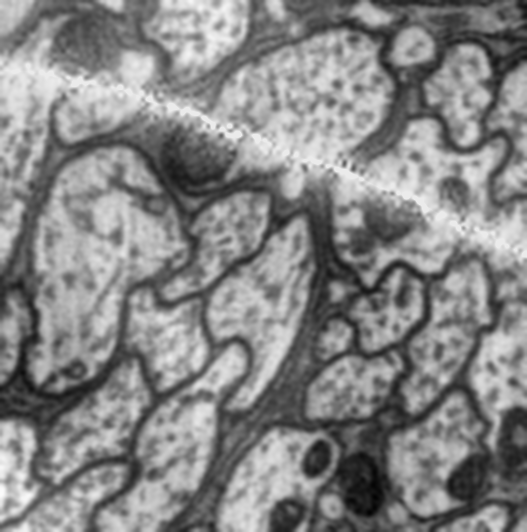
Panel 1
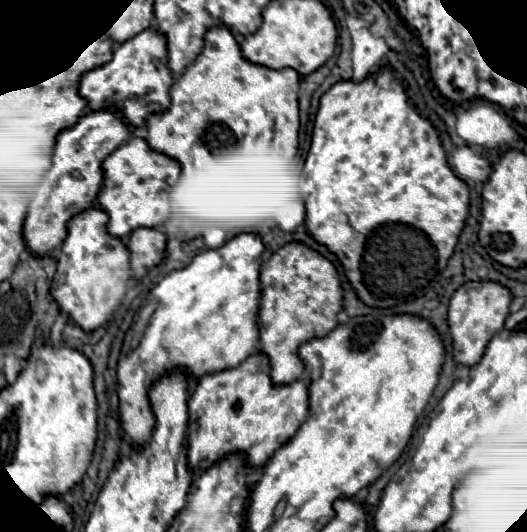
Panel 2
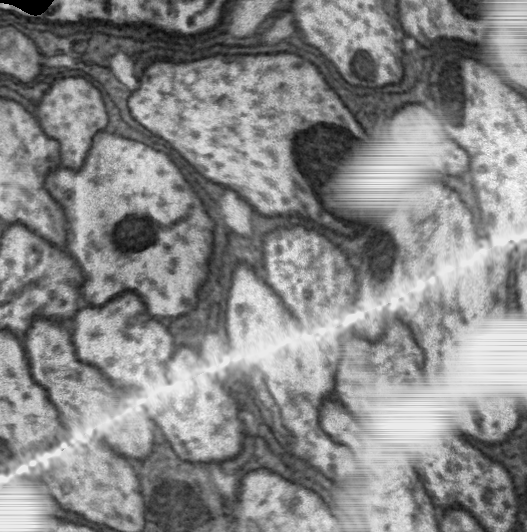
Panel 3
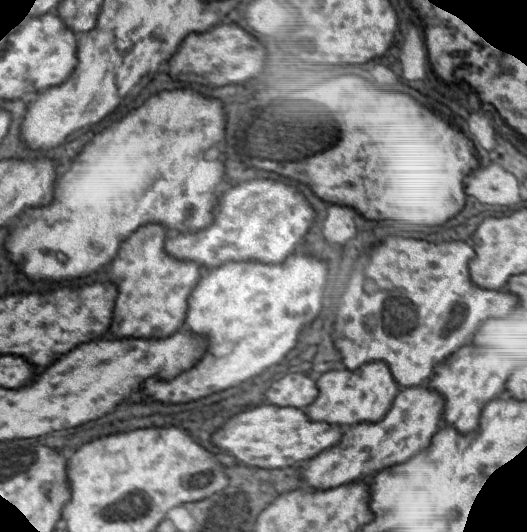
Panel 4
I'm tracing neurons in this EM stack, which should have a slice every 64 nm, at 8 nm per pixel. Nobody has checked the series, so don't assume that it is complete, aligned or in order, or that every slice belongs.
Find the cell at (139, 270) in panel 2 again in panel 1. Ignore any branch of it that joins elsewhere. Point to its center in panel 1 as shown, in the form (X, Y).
(336, 336)

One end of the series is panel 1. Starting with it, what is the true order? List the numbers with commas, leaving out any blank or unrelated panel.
1, 4, 2, 3

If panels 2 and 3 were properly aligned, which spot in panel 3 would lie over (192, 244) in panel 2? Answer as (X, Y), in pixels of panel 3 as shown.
(207, 324)

